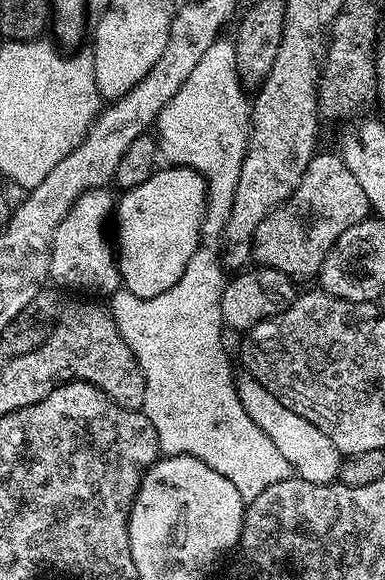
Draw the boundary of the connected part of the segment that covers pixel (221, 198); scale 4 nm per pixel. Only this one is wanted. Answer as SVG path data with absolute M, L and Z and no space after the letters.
M218 37L211 45L211 49L207 49L207 53L203 53L203 57L199 57L199 62L195 64L195 69L191 69L191 73L187 73L187 81L183 81L183 85L179 85L179 93L175 93L175 97L171 97L171 101L165 103L165 107L159 113L155 124L155 138L160 158L166 164L175 167L189 167L193 171L198 171L205 179L205 220L201 222L201 238L195 253L191 257L191 261L187 261L187 269L183 273L183 277L179 277L179 281L175 281L175 285L171 285L171 289L167 289L167 293L159 293L159 297L140 299L132 295L131 292L120 289L114 292L108 300L107 310L115 321L117 332L124 337L125 344L131 349L131 353L137 362L137 367L145 378L143 410L145 416L151 421L151 425L155 425L155 433L159 437L159 446L162 452L165 455L190 455L207 465L211 465L211 469L215 469L215 473L223 473L223 477L227 477L227 481L231 481L231 485L235 485L235 489L239 489L241 496L248 501L259 497L259 493L263 493L263 489L275 485L275 481L283 481L290 478L291 468L287 457L283 457L283 453L279 453L279 449L275 449L275 444L272 443L271 437L267 437L267 433L263 433L263 429L259 429L259 425L255 425L255 421L251 421L251 417L247 417L247 413L243 409L243 401L239 401L235 374L233 375L233 367L229 364L229 355L225 352L225 343L221 340L221 331L223 332L221 298L223 297L223 289L227 282L227 271L221 261L221 252L223 250L222 236L225 233L225 222L229 216L231 201L235 201L235 185L239 185L239 169L243 169L243 157L249 144L251 99L248 94L246 96L245 94L247 94L246 88L241 82L241 75L237 72L233 43L230 40L225 40L225 37Z

